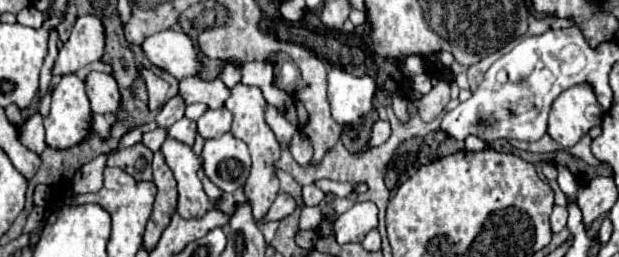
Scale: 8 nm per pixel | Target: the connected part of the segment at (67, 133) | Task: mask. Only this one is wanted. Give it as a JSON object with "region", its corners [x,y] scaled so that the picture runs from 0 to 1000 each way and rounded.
{"region":[[[105,292],[99,323],[86,346],[82,432],[69,471],[73,486],[73,549],[82,580],[111,580],[118,564],[134,556],[147,525],[147,409],[137,362],[137,315],[124,292]]]}

